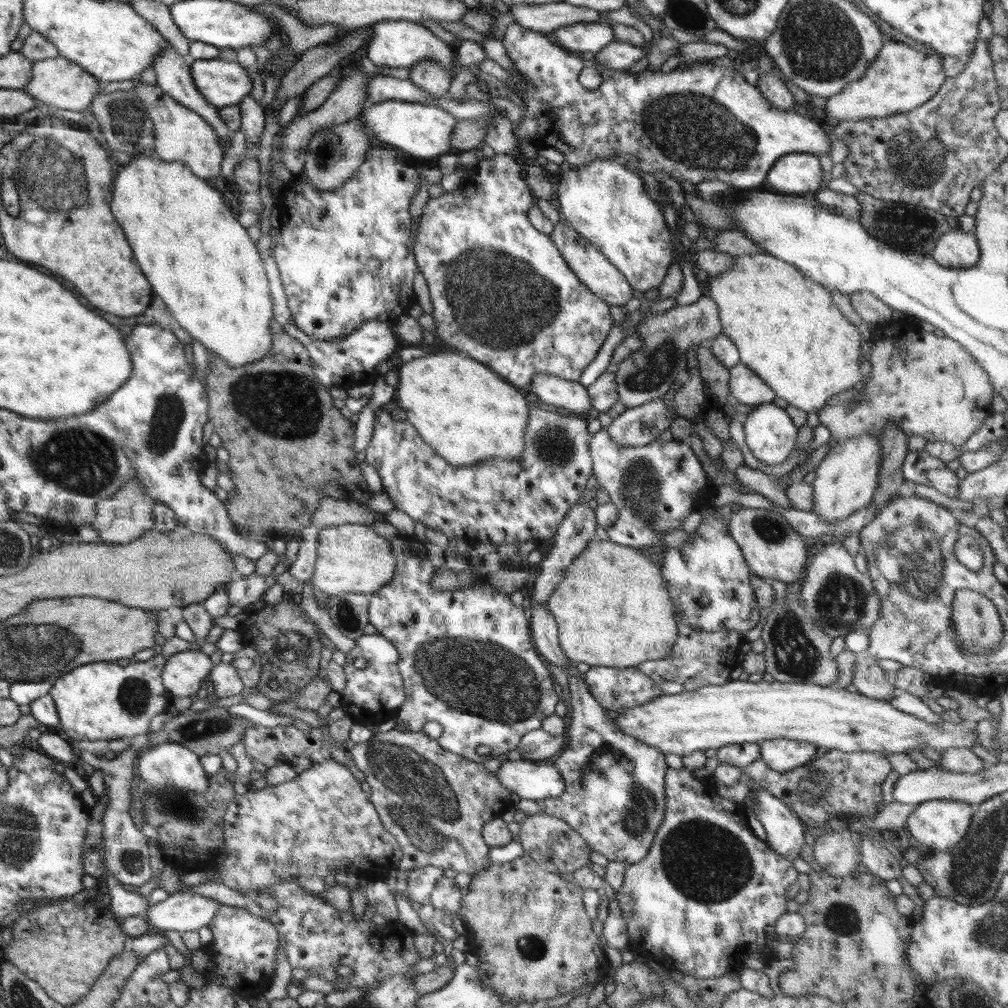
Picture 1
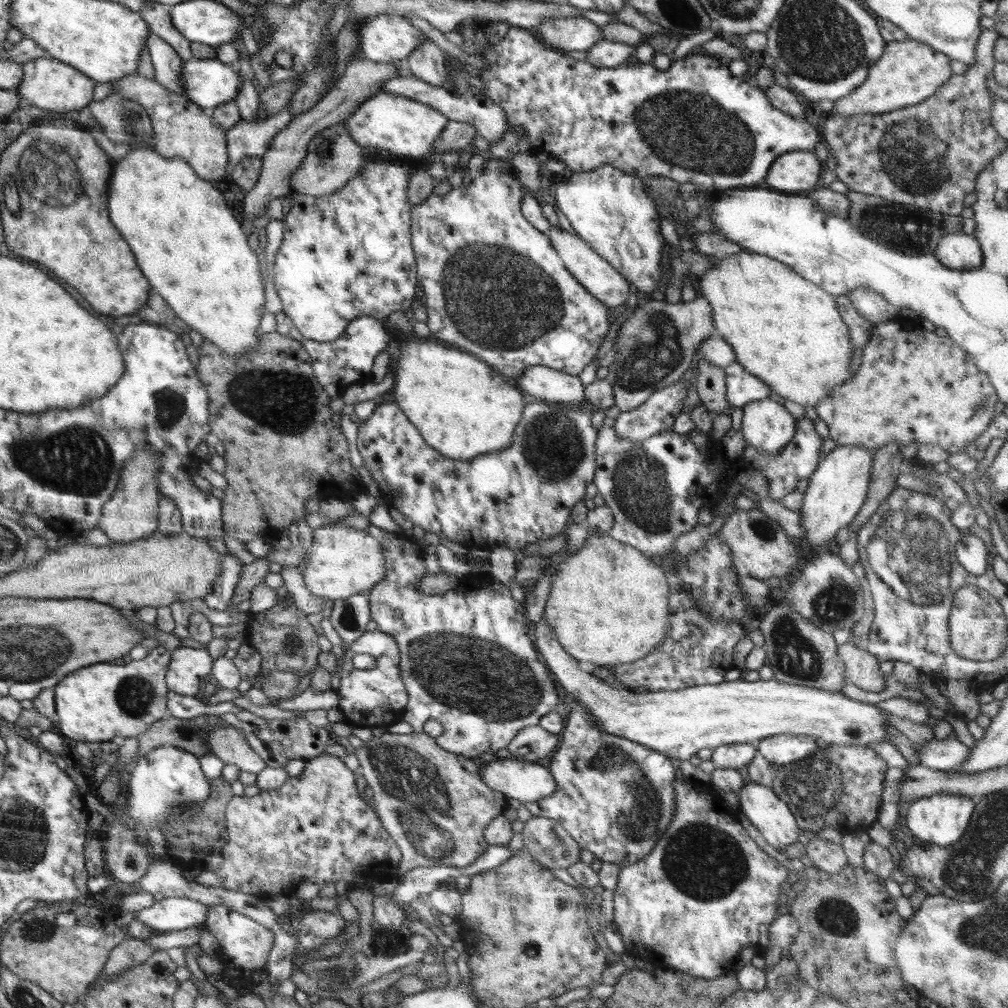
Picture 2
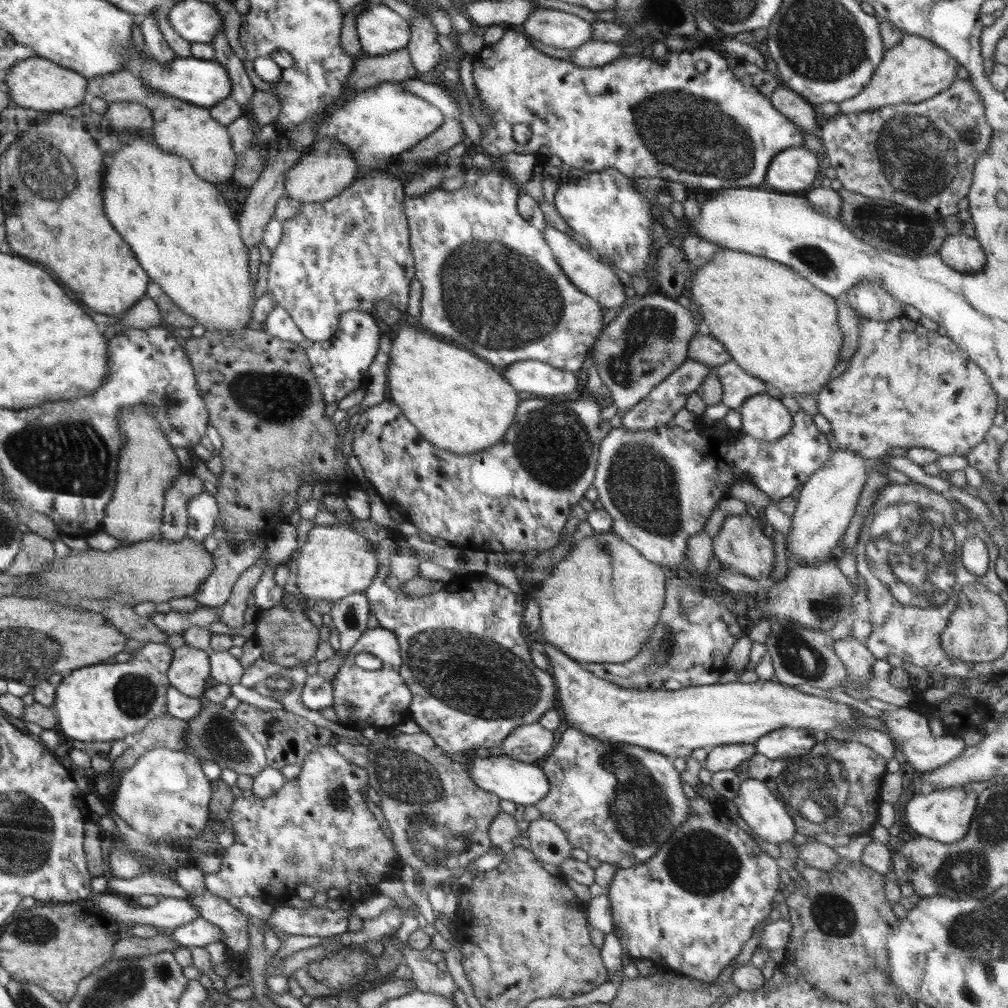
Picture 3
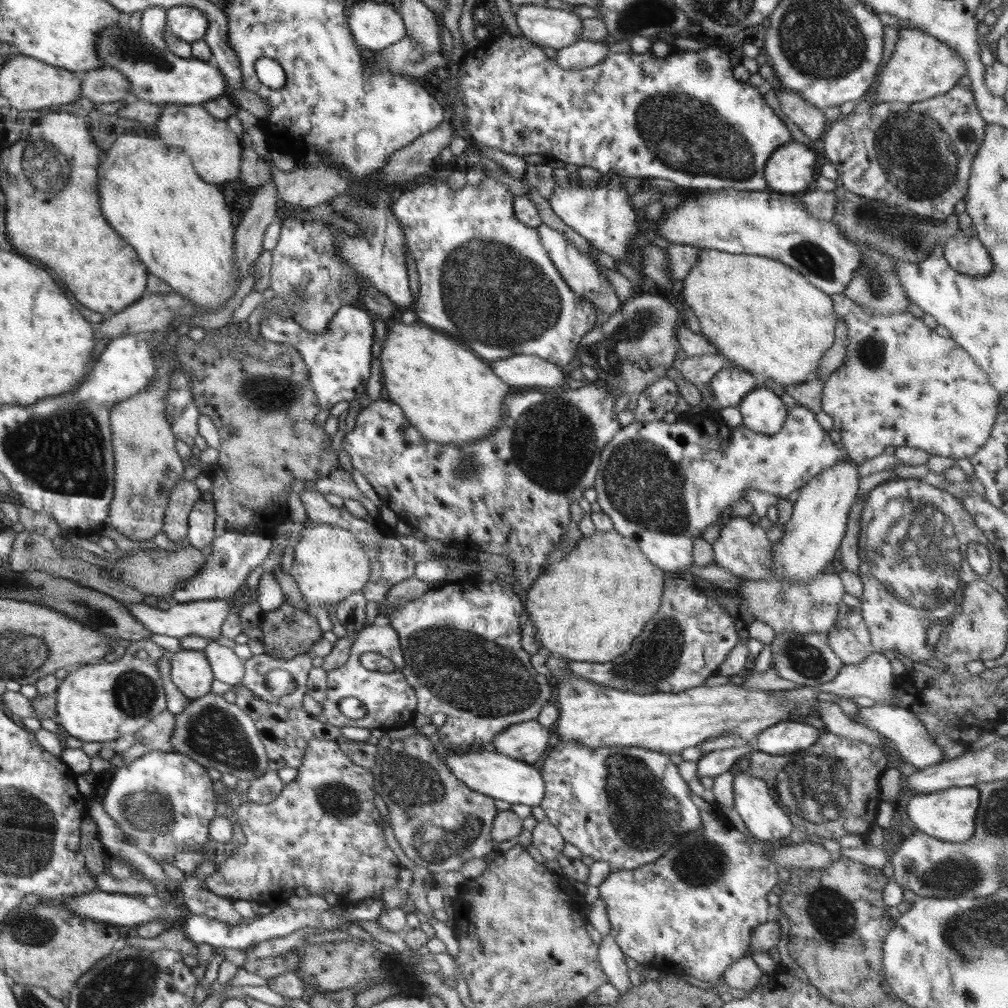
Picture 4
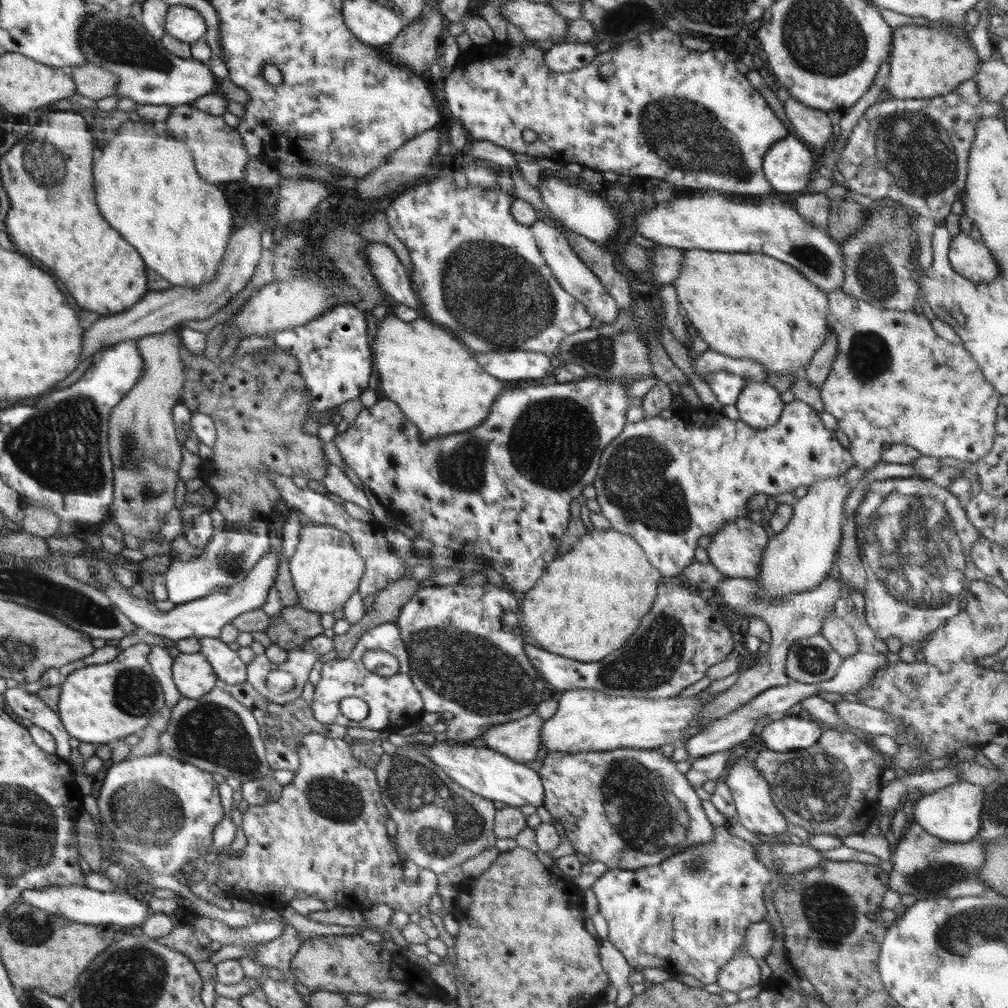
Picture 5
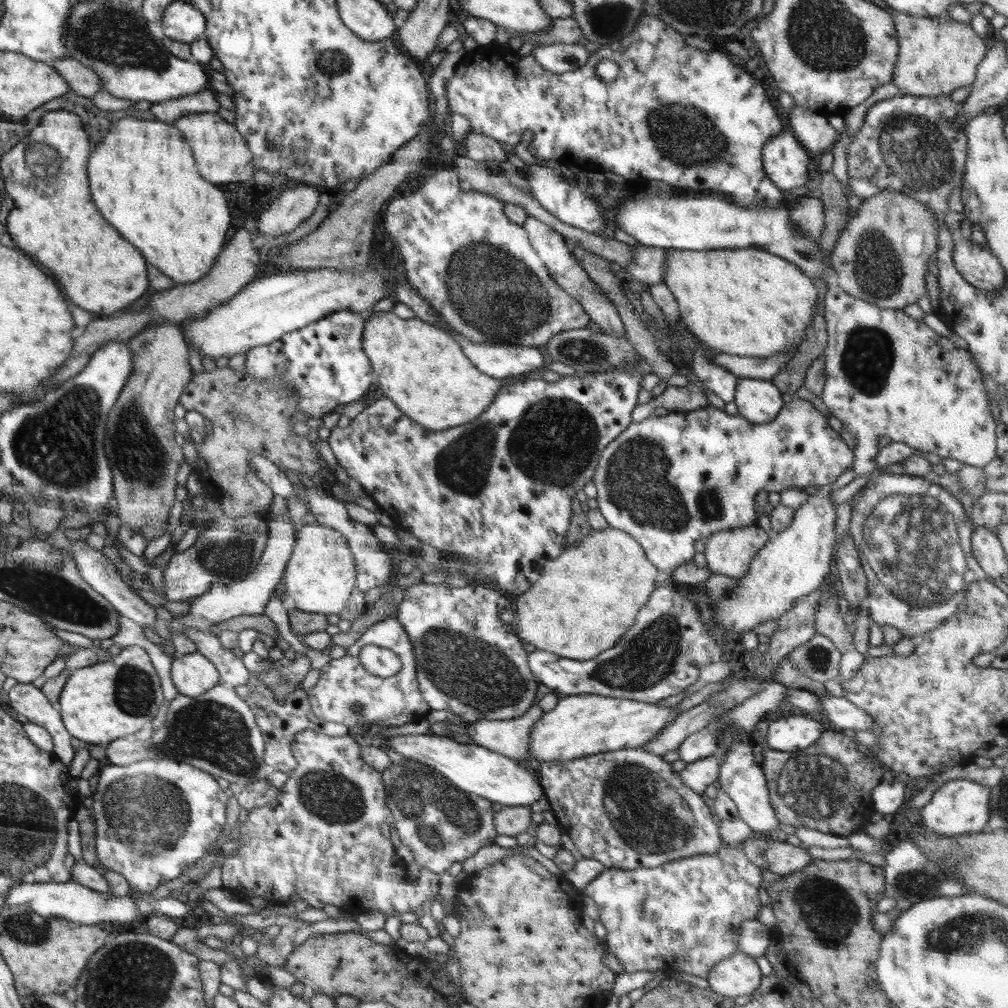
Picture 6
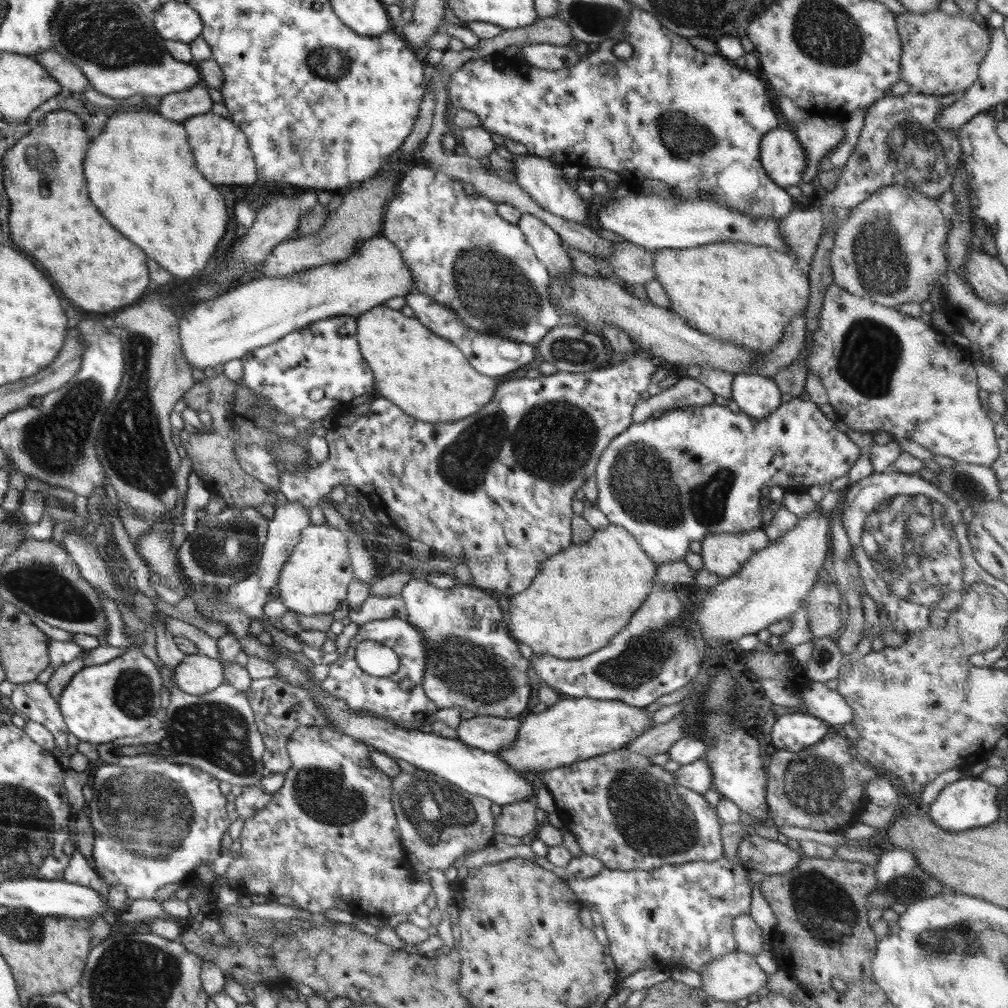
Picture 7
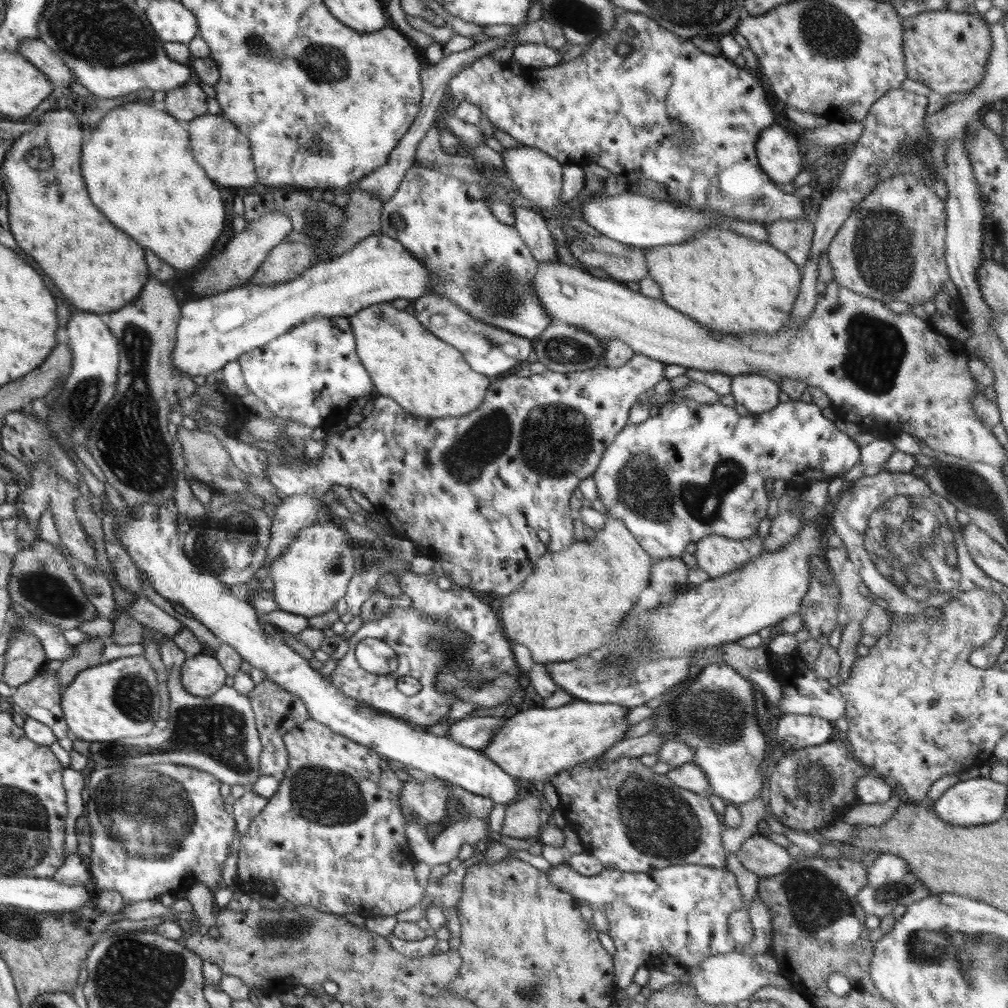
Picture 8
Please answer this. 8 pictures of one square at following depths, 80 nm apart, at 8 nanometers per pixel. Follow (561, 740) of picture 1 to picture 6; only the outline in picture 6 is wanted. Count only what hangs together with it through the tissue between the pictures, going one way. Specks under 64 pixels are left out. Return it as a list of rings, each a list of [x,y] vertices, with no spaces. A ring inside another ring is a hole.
[[[534,704],[522,716],[513,719],[488,721],[481,718],[473,722],[473,725],[468,725],[465,733],[472,738],[474,744],[523,763],[528,758],[531,726],[543,713],[538,704]]]

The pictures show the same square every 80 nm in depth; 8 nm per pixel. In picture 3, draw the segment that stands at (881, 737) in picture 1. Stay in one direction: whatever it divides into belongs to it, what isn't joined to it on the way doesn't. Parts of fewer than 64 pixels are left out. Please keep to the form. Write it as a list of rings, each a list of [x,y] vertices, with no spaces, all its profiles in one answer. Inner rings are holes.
[[[542,641],[542,644],[544,645],[543,652],[549,658],[548,660],[550,664],[549,670],[553,675],[553,679],[555,680],[556,684],[556,698],[560,698],[560,702],[562,703],[563,713],[565,714],[566,718],[566,724],[568,724],[569,727],[571,726],[572,728],[577,728],[578,730],[581,730],[582,732],[585,732],[586,734],[589,734],[590,736],[593,736],[598,740],[610,740],[610,742],[613,741],[613,742],[624,742],[627,744],[634,744],[638,746],[643,746],[644,748],[650,750],[655,750],[656,752],[665,755],[672,755],[675,758],[676,757],[686,758],[690,757],[691,752],[693,750],[696,750],[696,748],[709,749],[715,746],[720,746],[725,744],[755,743],[758,740],[758,738],[764,736],[764,734],[768,734],[773,730],[778,730],[781,728],[806,729],[806,730],[811,730],[811,732],[814,734],[820,732],[820,730],[823,730],[824,732],[827,732],[828,737],[832,738],[835,738],[834,736],[831,736],[831,732],[834,729],[840,729],[840,730],[852,729],[853,731],[857,731],[858,729],[868,729],[867,727],[860,725],[860,723],[858,723],[857,721],[854,721],[854,710],[857,709],[856,707],[852,707],[852,705],[844,703],[836,703],[836,701],[832,701],[831,699],[828,698],[818,697],[808,693],[802,693],[801,691],[794,689],[794,686],[786,685],[784,683],[780,683],[779,681],[758,680],[754,683],[744,683],[744,682],[739,682],[737,680],[734,682],[724,683],[724,684],[716,683],[704,686],[691,686],[680,690],[660,689],[653,691],[642,691],[642,690],[627,689],[627,688],[622,688],[621,686],[618,686],[612,682],[608,682],[603,678],[598,678],[597,676],[594,676],[594,674],[592,674],[591,672],[582,669],[578,661],[574,660],[573,658],[570,658],[567,654],[560,652],[557,648],[555,648],[555,646],[552,646],[551,644],[548,644],[545,641]]]

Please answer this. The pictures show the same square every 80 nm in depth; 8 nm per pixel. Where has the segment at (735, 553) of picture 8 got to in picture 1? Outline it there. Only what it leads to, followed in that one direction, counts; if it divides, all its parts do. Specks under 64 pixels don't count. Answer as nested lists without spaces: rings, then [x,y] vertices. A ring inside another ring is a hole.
[[[741,508],[731,514],[728,532],[740,547],[746,564],[752,575],[771,581],[781,580],[784,583],[800,581],[811,559],[810,543],[806,536],[800,536],[788,521],[775,510],[763,508]]]

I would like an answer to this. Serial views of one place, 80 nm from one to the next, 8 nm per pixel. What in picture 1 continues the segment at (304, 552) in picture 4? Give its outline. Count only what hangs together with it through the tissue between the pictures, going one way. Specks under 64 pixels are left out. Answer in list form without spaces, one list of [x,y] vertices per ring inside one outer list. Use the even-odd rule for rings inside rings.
[[[348,523],[319,529],[317,559],[311,574],[311,586],[327,595],[378,592],[394,576],[395,556],[388,540],[360,523]]]

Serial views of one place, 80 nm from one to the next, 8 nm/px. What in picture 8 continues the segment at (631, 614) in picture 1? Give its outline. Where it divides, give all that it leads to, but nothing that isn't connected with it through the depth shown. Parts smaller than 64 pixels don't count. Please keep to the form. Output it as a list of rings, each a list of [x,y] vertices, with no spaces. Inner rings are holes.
[[[609,518],[592,541],[575,540],[564,550],[543,554],[518,590],[502,598],[497,614],[505,636],[529,648],[532,660],[542,664],[569,661],[602,648],[622,617],[639,602],[640,593],[649,585],[653,558],[638,544],[637,538],[622,520]]]

